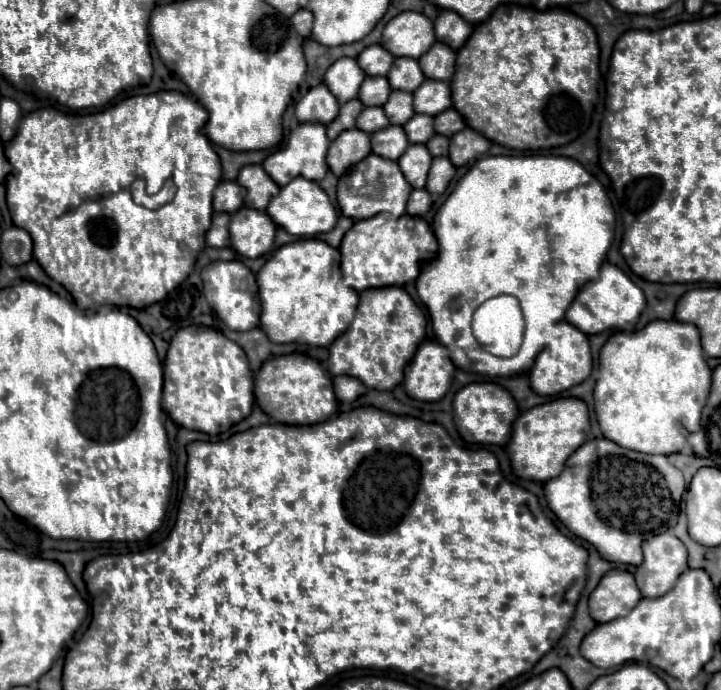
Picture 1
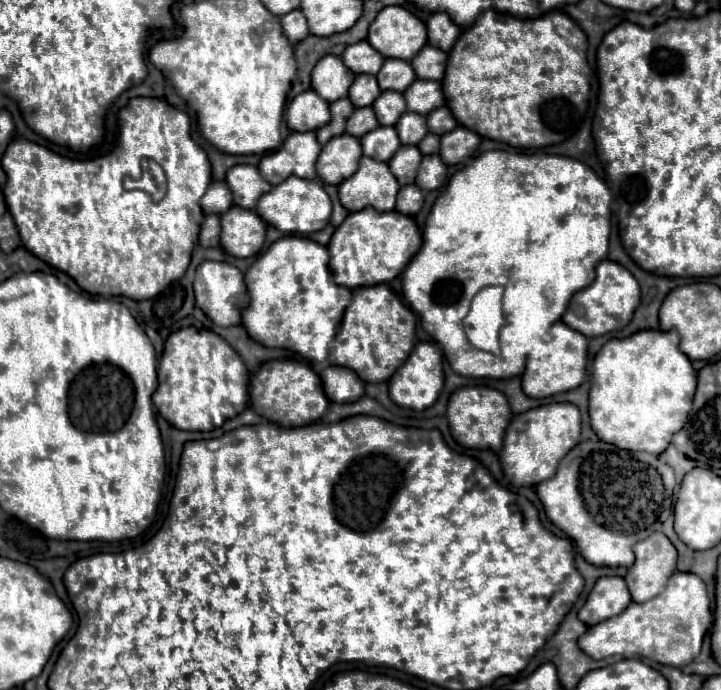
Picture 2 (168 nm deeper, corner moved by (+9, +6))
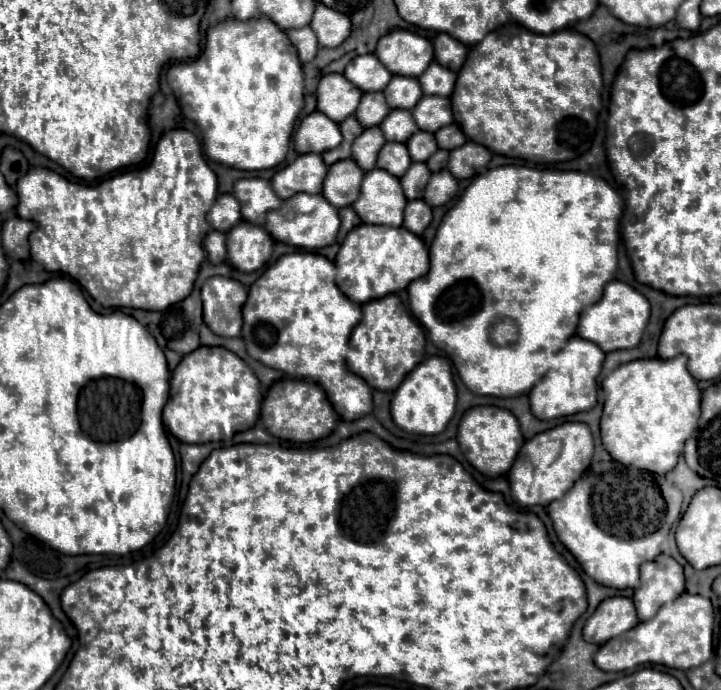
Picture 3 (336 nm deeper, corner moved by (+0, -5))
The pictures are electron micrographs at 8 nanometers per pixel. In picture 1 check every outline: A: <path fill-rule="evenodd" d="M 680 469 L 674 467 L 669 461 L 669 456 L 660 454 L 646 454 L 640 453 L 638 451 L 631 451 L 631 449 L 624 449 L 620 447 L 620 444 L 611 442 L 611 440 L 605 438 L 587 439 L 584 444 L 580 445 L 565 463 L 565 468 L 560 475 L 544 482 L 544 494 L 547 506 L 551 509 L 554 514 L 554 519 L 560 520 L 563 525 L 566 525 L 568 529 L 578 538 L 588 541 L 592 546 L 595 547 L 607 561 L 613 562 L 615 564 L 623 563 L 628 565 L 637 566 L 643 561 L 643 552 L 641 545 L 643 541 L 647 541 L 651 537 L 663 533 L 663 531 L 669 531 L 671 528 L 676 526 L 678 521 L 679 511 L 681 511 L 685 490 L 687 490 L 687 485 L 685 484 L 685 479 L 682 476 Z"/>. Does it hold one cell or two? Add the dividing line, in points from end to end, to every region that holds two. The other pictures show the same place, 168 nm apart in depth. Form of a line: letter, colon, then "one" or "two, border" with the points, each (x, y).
A: one

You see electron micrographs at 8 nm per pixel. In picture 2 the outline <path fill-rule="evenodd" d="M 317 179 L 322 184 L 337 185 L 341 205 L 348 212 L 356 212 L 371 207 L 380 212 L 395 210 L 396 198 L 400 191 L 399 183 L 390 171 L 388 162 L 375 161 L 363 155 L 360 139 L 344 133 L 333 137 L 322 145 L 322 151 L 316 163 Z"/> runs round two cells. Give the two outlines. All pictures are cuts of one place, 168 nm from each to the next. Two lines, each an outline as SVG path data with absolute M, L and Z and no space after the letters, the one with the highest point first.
M347 133L333 137L322 145L316 163L317 179L322 184L339 186L356 172L362 155L360 139Z
M362 155L356 172L339 184L339 200L348 212L371 207L380 212L395 210L399 183L388 162Z

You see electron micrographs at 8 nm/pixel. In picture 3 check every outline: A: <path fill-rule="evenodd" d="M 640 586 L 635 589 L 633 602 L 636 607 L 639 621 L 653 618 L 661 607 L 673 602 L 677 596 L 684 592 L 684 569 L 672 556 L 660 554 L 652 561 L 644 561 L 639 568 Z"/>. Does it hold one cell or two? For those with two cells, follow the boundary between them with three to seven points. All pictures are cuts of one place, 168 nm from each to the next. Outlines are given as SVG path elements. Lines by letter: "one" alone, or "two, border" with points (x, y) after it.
A: one

